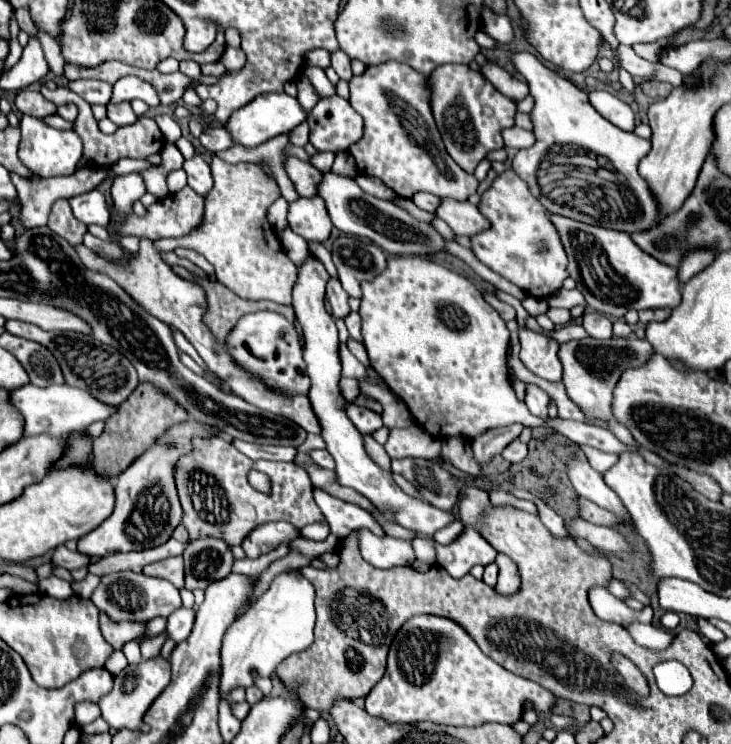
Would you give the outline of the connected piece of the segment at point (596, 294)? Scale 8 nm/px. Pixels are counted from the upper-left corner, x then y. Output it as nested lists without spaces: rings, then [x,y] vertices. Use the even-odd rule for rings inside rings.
[[[549,213],[549,219],[557,227],[563,249],[567,253],[569,277],[577,283],[577,289],[587,301],[587,307],[601,311],[611,319],[621,319],[631,309],[641,311],[679,305],[681,283],[677,281],[677,269],[663,265],[637,249],[627,233],[585,225],[581,221],[557,217],[555,213]]]

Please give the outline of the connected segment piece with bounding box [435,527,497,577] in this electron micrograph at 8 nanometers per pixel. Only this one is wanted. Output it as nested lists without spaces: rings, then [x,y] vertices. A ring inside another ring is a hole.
[[[465,527],[461,537],[449,545],[437,545],[437,563],[453,577],[463,577],[473,565],[489,565],[495,561],[497,551],[475,529]]]

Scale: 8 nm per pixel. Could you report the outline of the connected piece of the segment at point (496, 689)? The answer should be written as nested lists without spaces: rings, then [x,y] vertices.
[[[417,615],[395,635],[387,671],[365,697],[365,711],[387,723],[431,721],[473,727],[483,723],[515,723],[523,717],[525,701],[531,701],[537,713],[549,713],[555,697],[539,683],[517,677],[497,665],[451,619]]]

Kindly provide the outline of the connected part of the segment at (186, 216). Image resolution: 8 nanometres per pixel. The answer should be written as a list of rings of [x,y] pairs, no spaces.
[[[185,187],[179,193],[169,193],[167,197],[155,201],[147,207],[147,213],[143,217],[135,213],[127,213],[121,223],[117,225],[119,235],[135,235],[135,237],[147,237],[147,239],[163,239],[163,237],[183,237],[191,229],[195,229],[203,219],[203,197],[197,195],[193,189]]]

